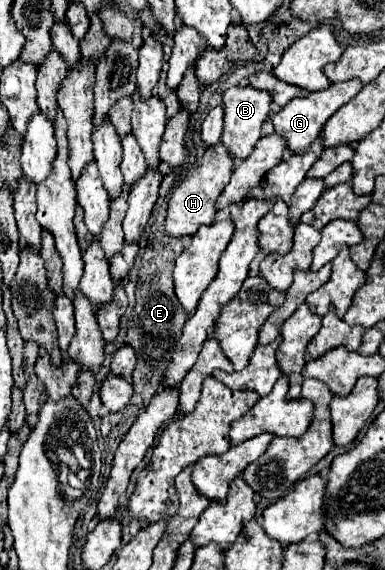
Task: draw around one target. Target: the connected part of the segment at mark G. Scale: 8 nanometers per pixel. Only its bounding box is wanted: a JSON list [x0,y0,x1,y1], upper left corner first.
[268,80,362,154]

